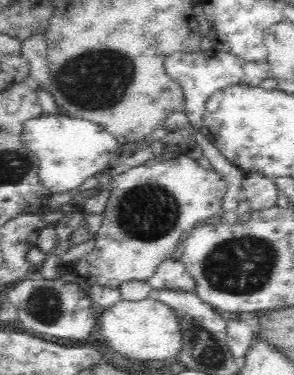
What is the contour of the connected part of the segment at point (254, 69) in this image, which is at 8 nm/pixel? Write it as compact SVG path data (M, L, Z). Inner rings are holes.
M222 48L199 53L173 53L165 61L165 70L171 78L179 81L185 92L185 114L191 125L200 128L205 115L205 105L213 93L233 87L233 85L259 86L268 75L269 64L266 61L246 63L237 59Z

